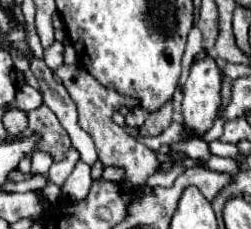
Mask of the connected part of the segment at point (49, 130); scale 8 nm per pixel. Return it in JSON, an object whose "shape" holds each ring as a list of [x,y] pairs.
{"shape":[[[42,105],[28,113],[28,121],[30,121],[28,129],[20,137],[26,137],[26,135],[38,131],[42,135],[42,139],[36,149],[52,153],[52,157],[56,161],[64,159],[64,153],[70,147],[70,139],[68,139],[68,133],[64,131],[64,127],[58,123],[56,115],[46,105]]]}

